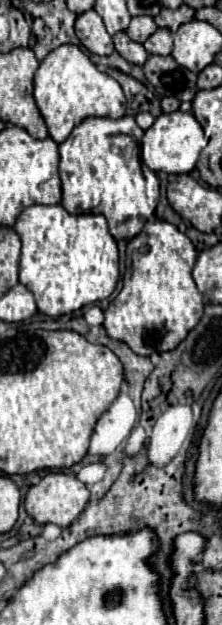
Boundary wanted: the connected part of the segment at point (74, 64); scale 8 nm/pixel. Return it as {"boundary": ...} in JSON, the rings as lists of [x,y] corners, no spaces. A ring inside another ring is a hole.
{"boundary":[[[60,46],[52,50],[34,76],[34,98],[40,114],[46,120],[50,136],[60,144],[70,132],[90,116],[122,118],[126,114],[126,96],[120,84],[108,74],[100,72],[92,60],[80,50],[80,46]]]}

